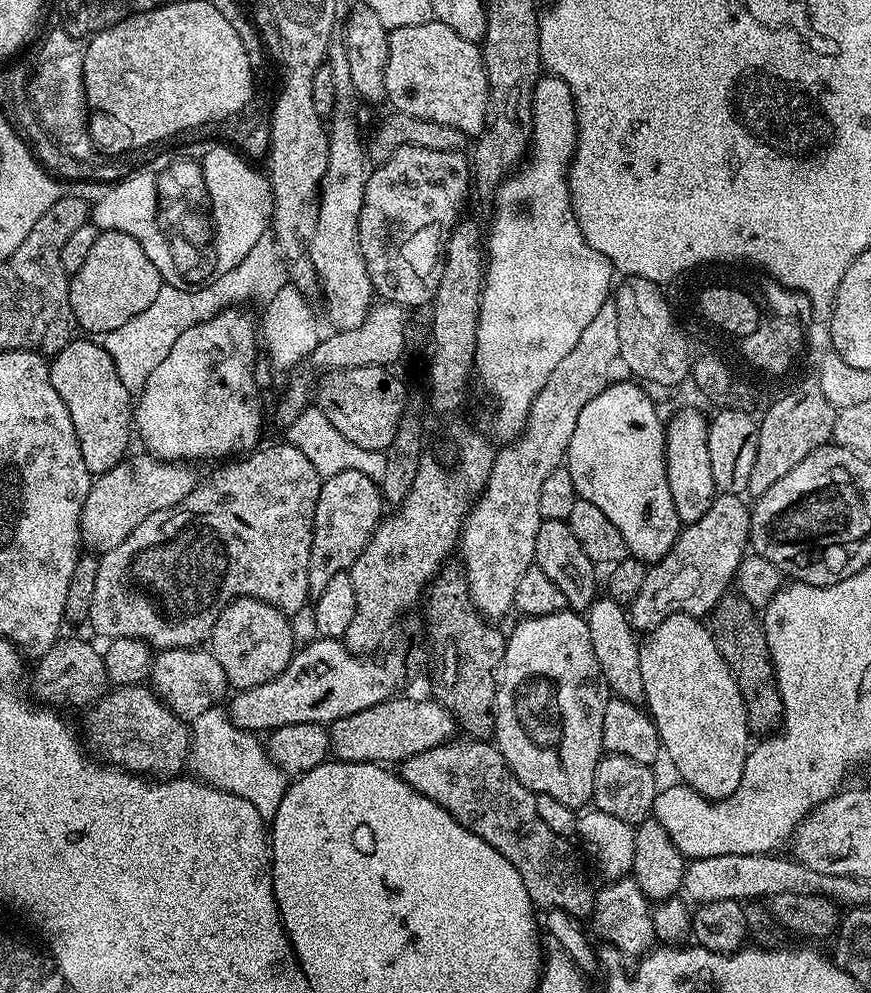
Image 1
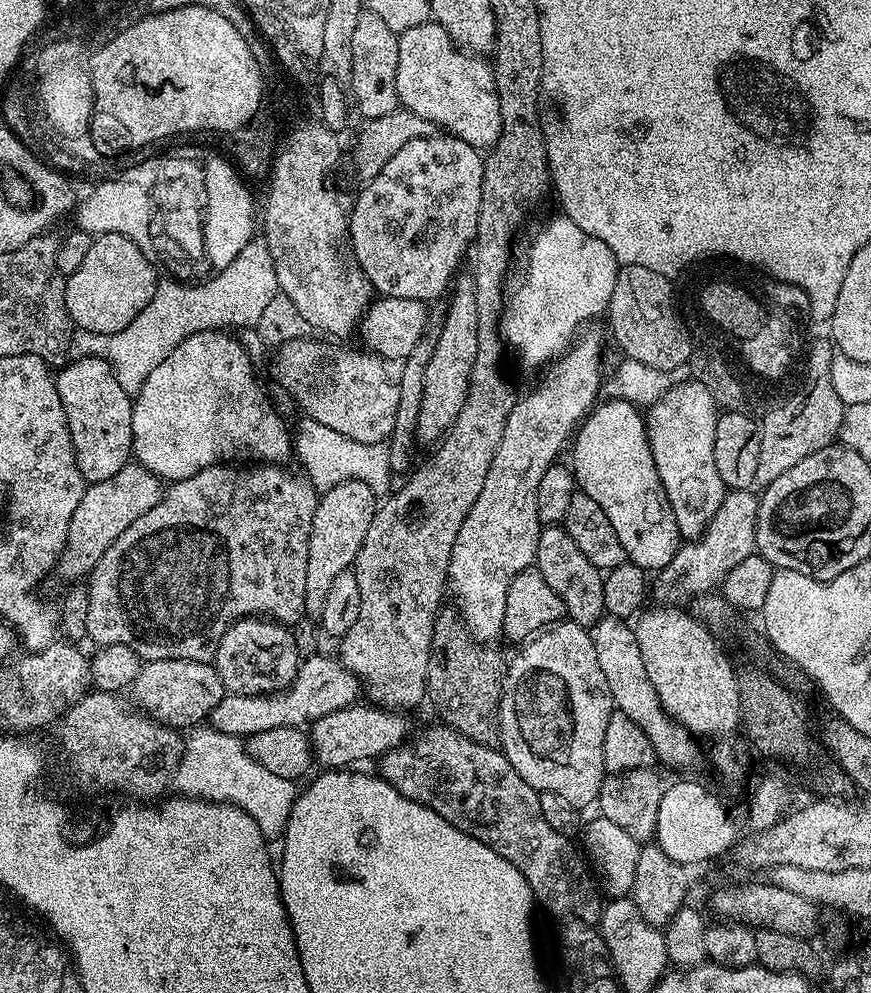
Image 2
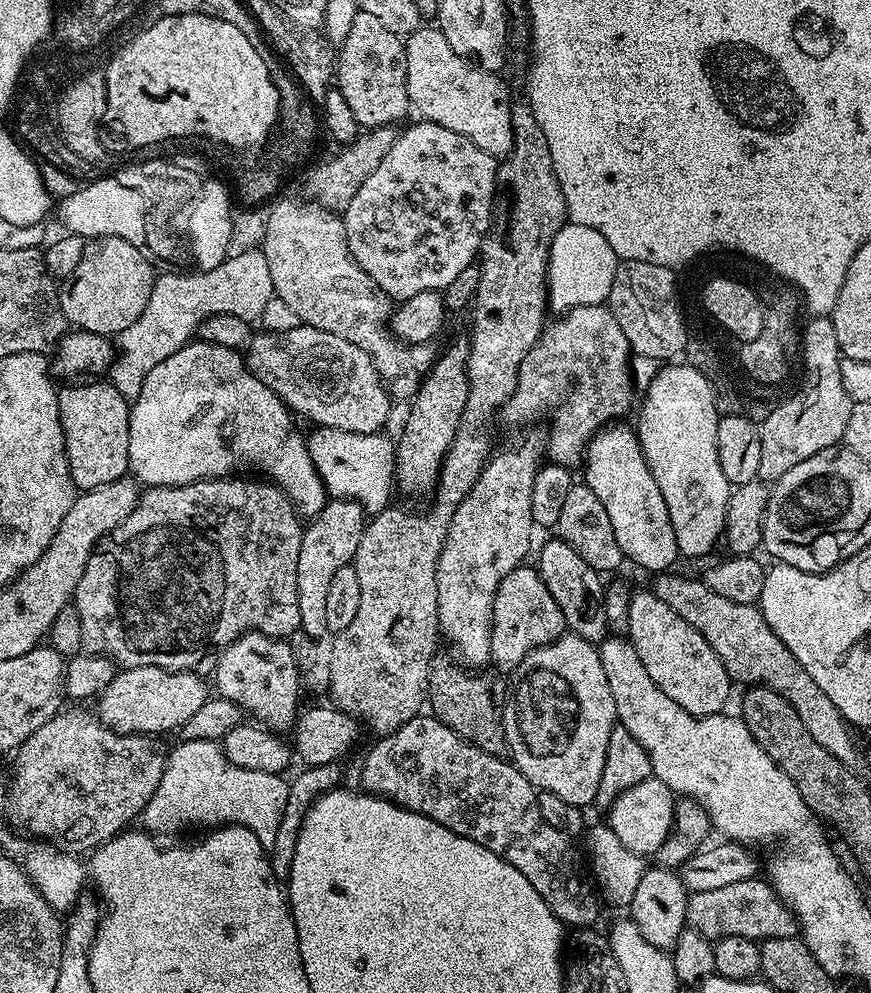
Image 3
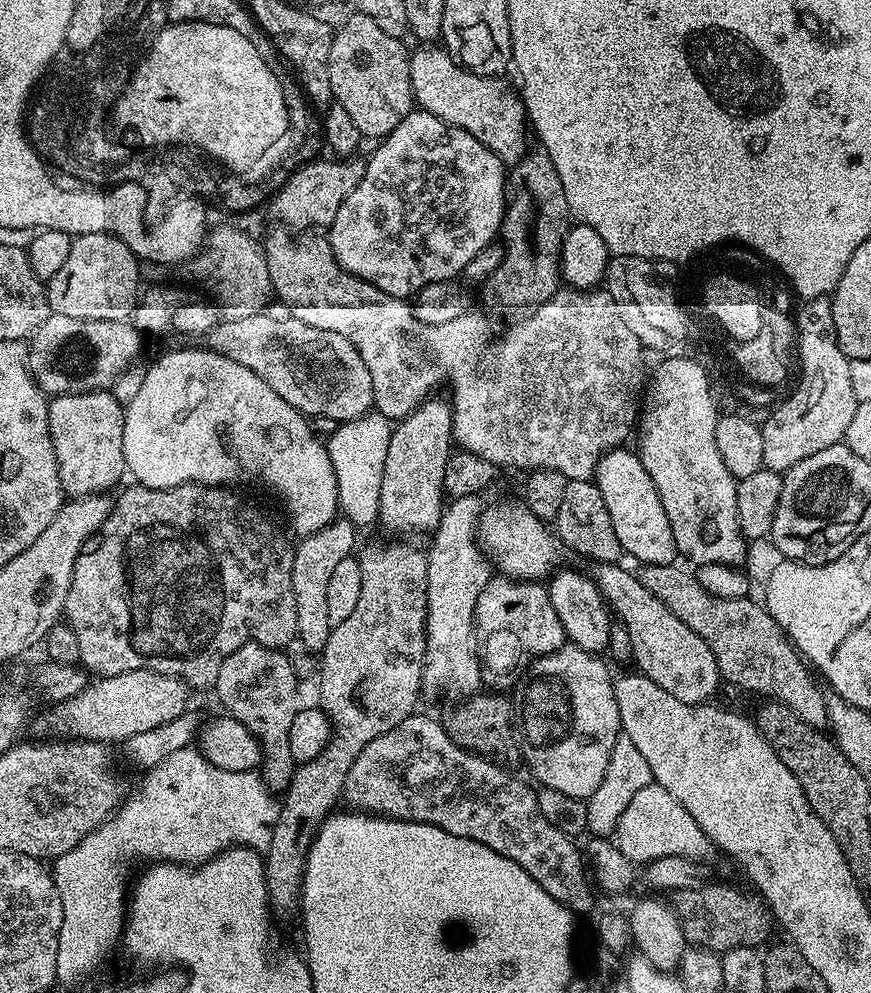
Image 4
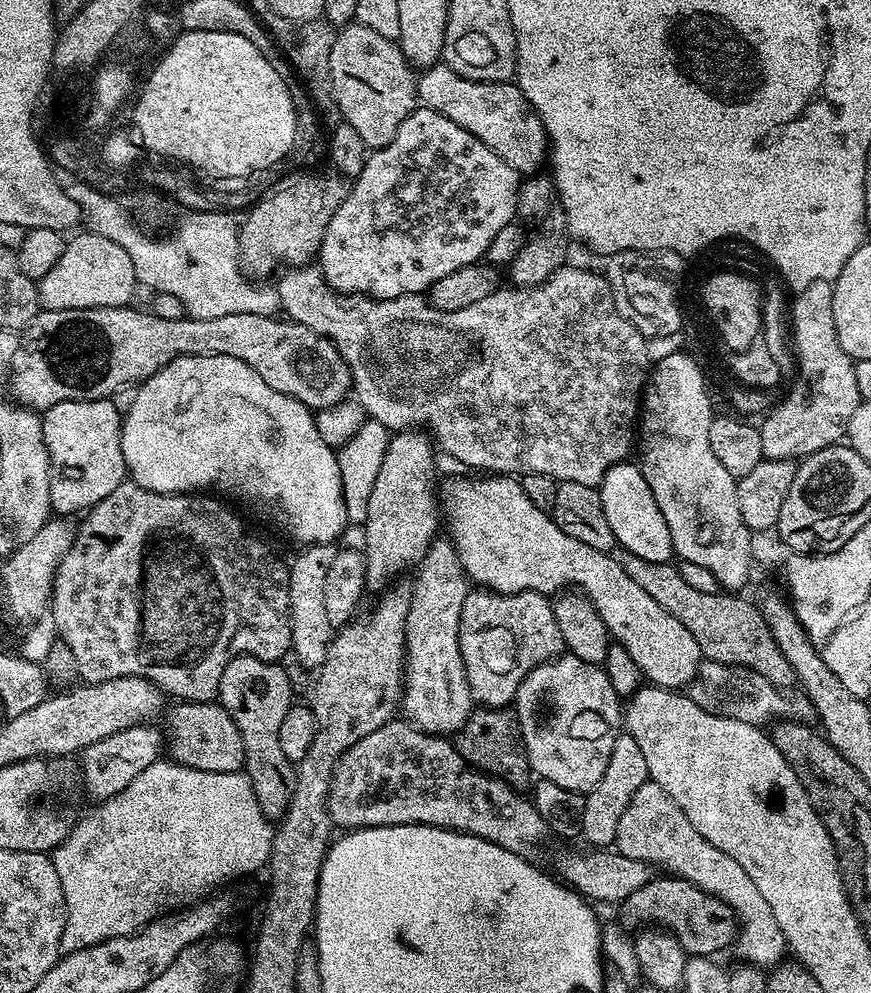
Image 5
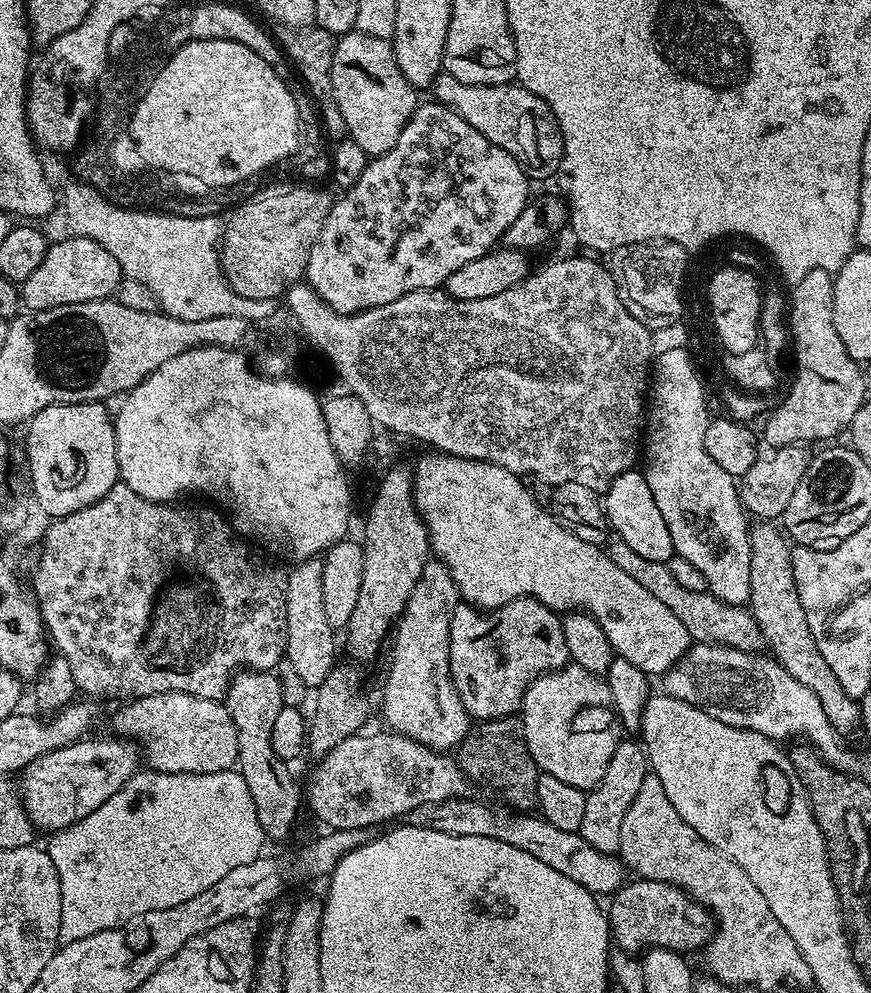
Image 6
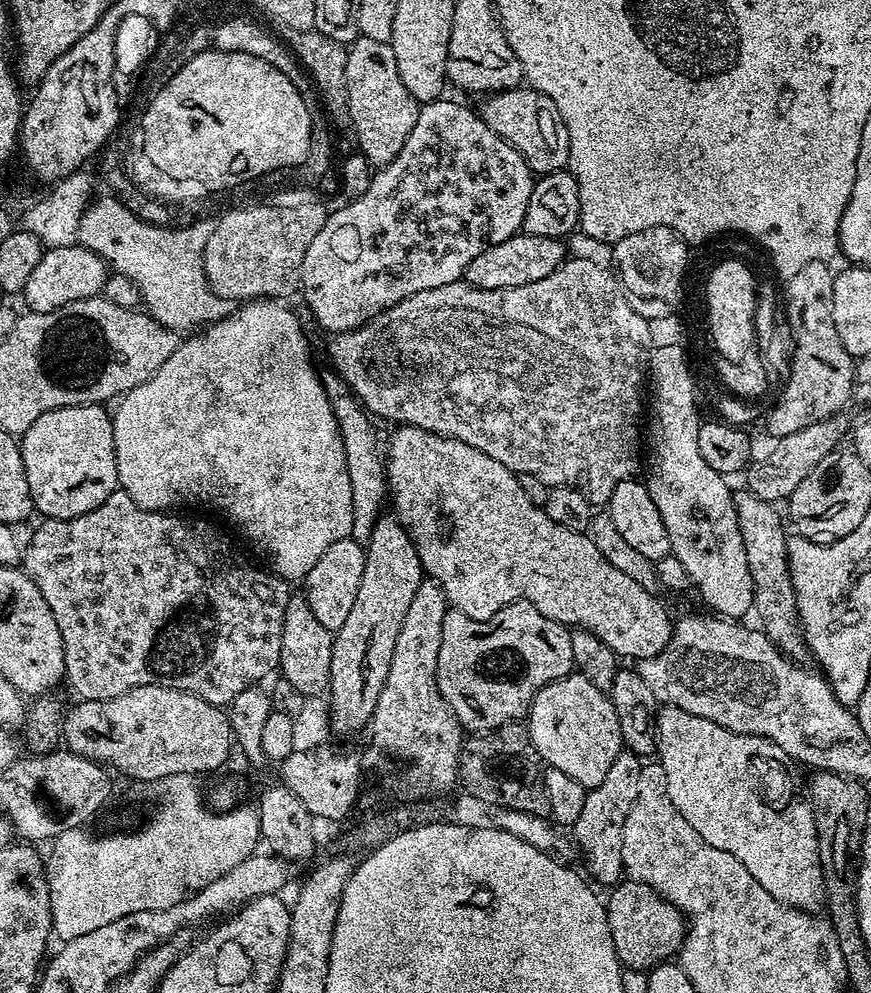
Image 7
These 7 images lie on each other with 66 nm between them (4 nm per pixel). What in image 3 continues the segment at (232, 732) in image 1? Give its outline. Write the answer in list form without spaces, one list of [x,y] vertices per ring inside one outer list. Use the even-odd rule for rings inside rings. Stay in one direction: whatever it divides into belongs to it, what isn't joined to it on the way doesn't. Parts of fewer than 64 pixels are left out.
[[[185,740],[179,741],[180,745],[166,756],[162,782],[158,782],[158,790],[150,798],[142,813],[143,827],[149,833],[180,832],[189,824],[199,830],[211,830],[225,824],[240,824],[249,828],[262,842],[262,846],[271,849],[274,838],[278,838],[278,826],[282,826],[282,816],[286,810],[289,781],[283,775],[275,776],[266,774],[262,770],[246,770],[242,766],[234,766],[226,758],[223,747],[214,740]]]

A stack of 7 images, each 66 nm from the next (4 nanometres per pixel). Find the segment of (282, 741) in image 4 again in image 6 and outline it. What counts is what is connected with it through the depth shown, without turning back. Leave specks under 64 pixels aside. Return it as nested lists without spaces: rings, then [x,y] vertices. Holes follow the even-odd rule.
[[[241,670],[232,677],[232,683],[228,686],[228,695],[226,697],[226,703],[228,706],[228,713],[230,718],[234,718],[234,730],[238,730],[238,758],[236,763],[238,765],[238,771],[240,776],[246,782],[246,787],[250,790],[250,798],[254,798],[254,810],[258,810],[258,826],[262,826],[265,837],[271,838],[272,836],[276,840],[284,840],[292,831],[296,828],[296,819],[300,816],[300,804],[302,808],[302,788],[296,785],[296,780],[292,777],[289,761],[278,758],[277,751],[274,750],[274,742],[271,741],[274,735],[274,721],[278,718],[278,710],[285,708],[284,699],[282,698],[282,686],[280,685],[280,677],[275,671],[269,670],[266,672],[258,672],[255,670]]]

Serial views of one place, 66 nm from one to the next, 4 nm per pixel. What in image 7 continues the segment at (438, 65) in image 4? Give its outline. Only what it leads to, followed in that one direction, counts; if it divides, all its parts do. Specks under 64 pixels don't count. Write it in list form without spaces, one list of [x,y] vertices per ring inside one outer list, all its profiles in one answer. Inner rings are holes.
[[[531,86],[510,88],[507,92],[498,92],[487,97],[478,111],[484,117],[486,126],[494,130],[528,163],[533,173],[559,172],[567,165],[570,154],[570,134],[558,106],[546,94]]]

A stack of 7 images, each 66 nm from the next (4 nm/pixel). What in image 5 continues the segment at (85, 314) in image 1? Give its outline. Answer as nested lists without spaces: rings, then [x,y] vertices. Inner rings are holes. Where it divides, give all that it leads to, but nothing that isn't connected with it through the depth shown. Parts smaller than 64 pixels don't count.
[[[89,230],[82,231],[81,236],[69,239],[62,250],[62,258],[54,262],[50,274],[38,281],[40,306],[43,311],[86,310],[87,308],[122,308],[133,303],[132,295],[138,290],[134,264],[126,250],[109,238],[99,236]]]

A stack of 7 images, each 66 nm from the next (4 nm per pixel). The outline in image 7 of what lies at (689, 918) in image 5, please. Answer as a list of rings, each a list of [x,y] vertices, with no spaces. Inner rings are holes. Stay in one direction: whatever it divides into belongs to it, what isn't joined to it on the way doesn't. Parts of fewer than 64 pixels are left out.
[[[621,879],[606,896],[608,921],[610,922],[610,938],[614,938],[614,950],[618,954],[621,965],[630,971],[649,973],[657,964],[671,961],[684,945],[686,917],[679,908],[675,908],[666,898],[662,898],[650,886],[637,880]]]

